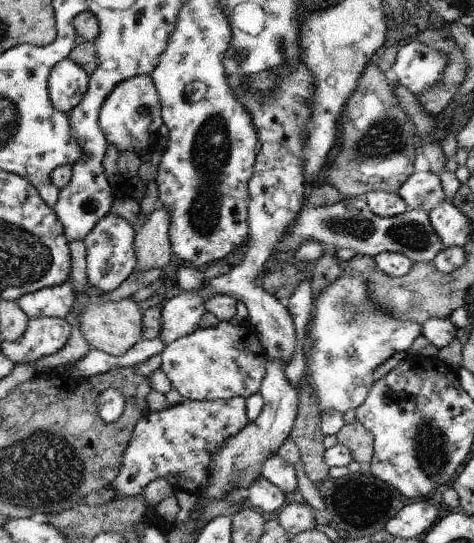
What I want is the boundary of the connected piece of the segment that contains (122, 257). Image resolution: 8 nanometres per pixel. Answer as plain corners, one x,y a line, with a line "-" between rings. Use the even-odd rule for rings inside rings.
106,213
96,228
83,238
86,249
88,283
95,289
105,293
118,288
137,268
136,243
134,242
134,229
126,218
114,213

